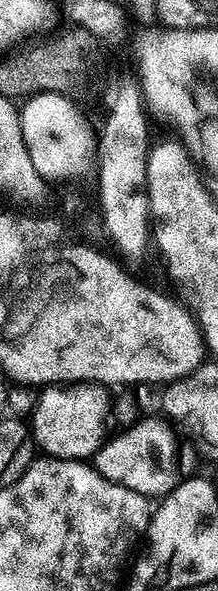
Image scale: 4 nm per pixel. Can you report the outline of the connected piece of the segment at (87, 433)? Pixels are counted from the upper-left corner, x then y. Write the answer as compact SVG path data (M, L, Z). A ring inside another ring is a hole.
M101 383L47 385L38 391L38 404L29 416L28 426L37 450L52 459L89 460L107 438L106 418L111 418L111 392Z

